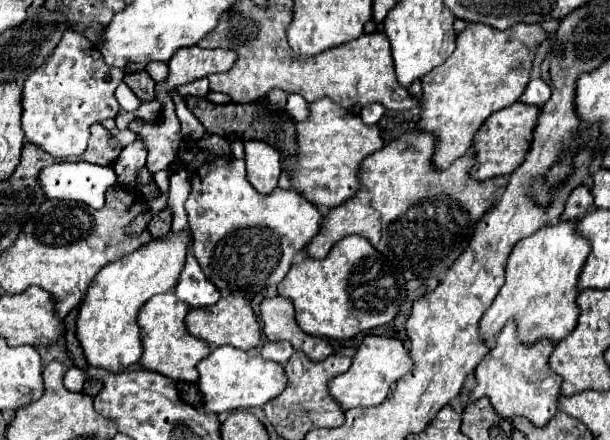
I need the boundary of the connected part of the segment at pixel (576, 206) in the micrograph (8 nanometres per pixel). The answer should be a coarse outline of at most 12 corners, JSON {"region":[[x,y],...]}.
{"region":[[574,188],[560,220],[580,220],[592,206],[590,188]]}

